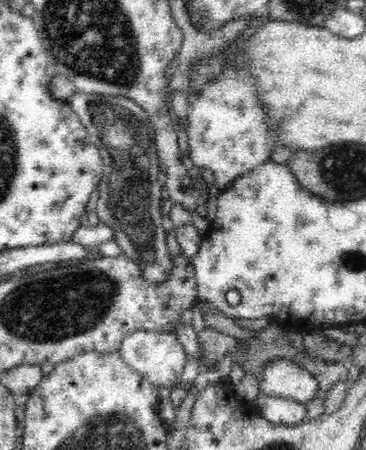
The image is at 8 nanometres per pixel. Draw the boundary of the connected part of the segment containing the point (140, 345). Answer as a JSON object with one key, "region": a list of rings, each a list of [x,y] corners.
{"region":[[[144,330],[132,332],[125,335],[118,349],[133,370],[139,372],[149,382],[156,384],[158,388],[173,386],[181,376],[185,362],[189,359],[183,345],[173,332],[147,332]]]}

